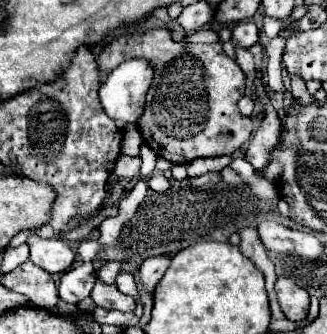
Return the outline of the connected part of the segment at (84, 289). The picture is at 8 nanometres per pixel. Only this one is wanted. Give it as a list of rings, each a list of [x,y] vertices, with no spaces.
[[[83,263],[79,267],[69,269],[59,281],[59,299],[77,305],[85,297],[89,297],[93,289],[93,281],[97,281],[97,275],[91,263]]]

